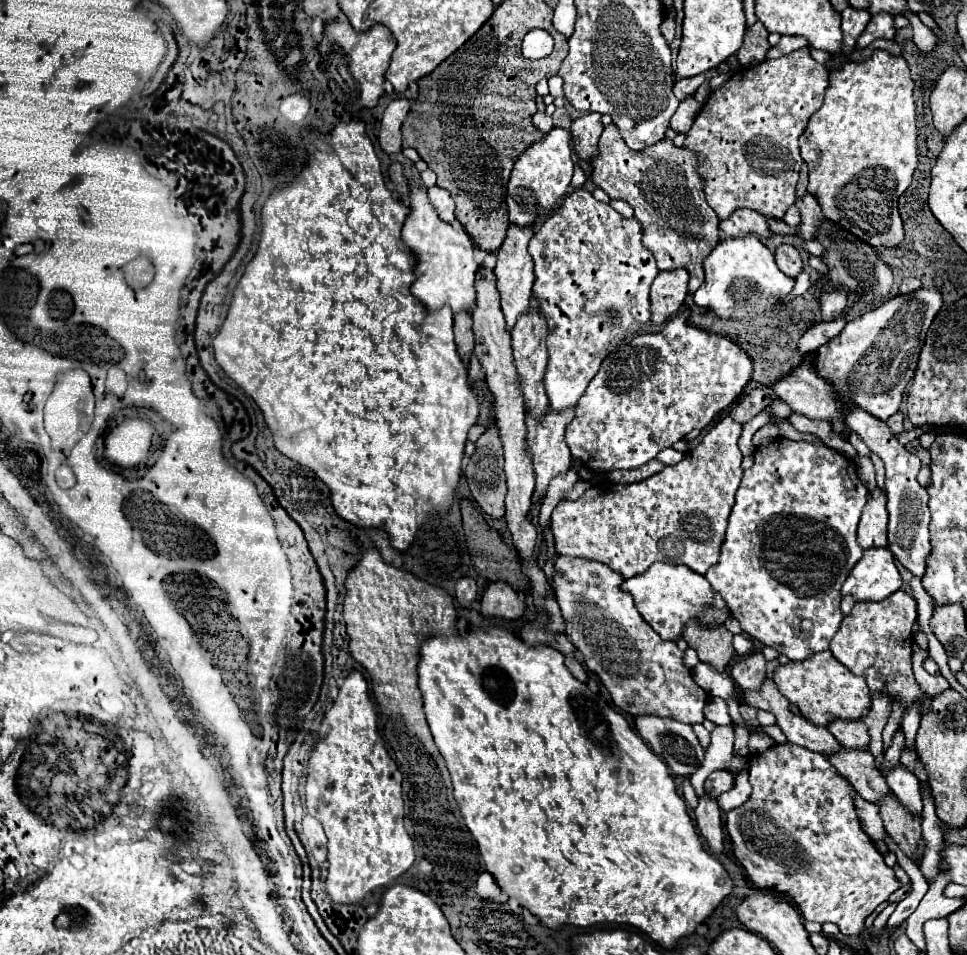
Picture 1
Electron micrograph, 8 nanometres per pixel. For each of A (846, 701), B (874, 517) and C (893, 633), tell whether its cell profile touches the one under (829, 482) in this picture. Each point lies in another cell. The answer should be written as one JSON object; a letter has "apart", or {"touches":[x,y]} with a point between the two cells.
{"A":{"touches":[809,657]},"B":{"touches":[858,522]},"C":{"touches":[835,632]}}

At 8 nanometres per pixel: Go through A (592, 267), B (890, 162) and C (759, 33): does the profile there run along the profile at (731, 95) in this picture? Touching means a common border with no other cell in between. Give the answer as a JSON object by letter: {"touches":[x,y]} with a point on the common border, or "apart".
{"A":"apart","B":{"touches":[811,116]},"C":{"touches":[754,65]}}

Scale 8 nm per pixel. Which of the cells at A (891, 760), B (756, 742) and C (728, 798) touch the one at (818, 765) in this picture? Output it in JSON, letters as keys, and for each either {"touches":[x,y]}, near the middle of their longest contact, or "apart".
{"A":"apart","B":{"touches":[762,751]},"C":{"touches":[749,796]}}

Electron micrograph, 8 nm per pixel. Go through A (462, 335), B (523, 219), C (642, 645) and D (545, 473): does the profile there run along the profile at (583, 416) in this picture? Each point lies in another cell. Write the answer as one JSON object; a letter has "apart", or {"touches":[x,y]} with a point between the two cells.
{"A":"apart","B":"apart","C":"apart","D":{"touches":[564,434]}}

